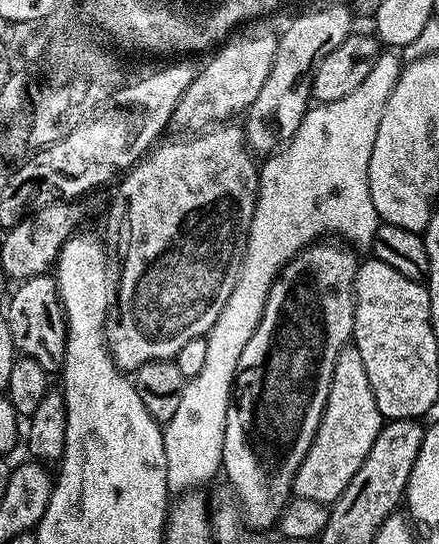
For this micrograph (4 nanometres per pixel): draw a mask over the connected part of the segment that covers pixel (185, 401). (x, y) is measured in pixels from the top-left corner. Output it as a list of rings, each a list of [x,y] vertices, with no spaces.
[[[382,52],[375,67],[371,67],[371,75],[367,75],[367,79],[363,79],[363,83],[359,83],[359,87],[355,87],[351,95],[343,95],[343,99],[314,104],[306,113],[303,123],[299,123],[299,131],[295,131],[293,138],[276,153],[266,156],[260,162],[257,202],[251,219],[249,238],[245,244],[245,259],[241,262],[237,282],[231,295],[227,295],[227,303],[223,303],[223,311],[219,311],[219,319],[215,319],[205,337],[207,356],[202,370],[199,371],[199,375],[186,380],[183,396],[179,398],[179,408],[163,425],[163,451],[167,451],[167,487],[170,494],[180,495],[186,491],[196,490],[198,488],[196,485],[211,480],[216,473],[218,476],[222,468],[227,407],[229,397],[233,393],[233,380],[237,374],[239,355],[243,355],[243,347],[251,343],[251,335],[255,335],[255,327],[259,327],[271,287],[281,276],[285,264],[308,245],[314,244],[318,239],[328,238],[325,237],[328,233],[334,233],[337,236],[334,238],[352,243],[354,246],[372,246],[379,218],[375,211],[375,203],[371,203],[369,164],[371,151],[375,147],[375,135],[379,135],[379,123],[387,107],[387,99],[391,99],[391,91],[395,91],[395,83],[403,68],[402,58],[398,54],[397,58],[393,53],[396,52]]]

